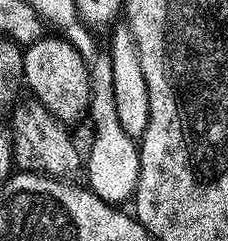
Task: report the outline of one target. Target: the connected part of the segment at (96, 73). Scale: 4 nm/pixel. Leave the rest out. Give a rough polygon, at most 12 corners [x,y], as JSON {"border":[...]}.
{"border":[[89,65],[95,137],[88,188],[112,205],[134,194],[139,151],[117,118],[113,69]]}

